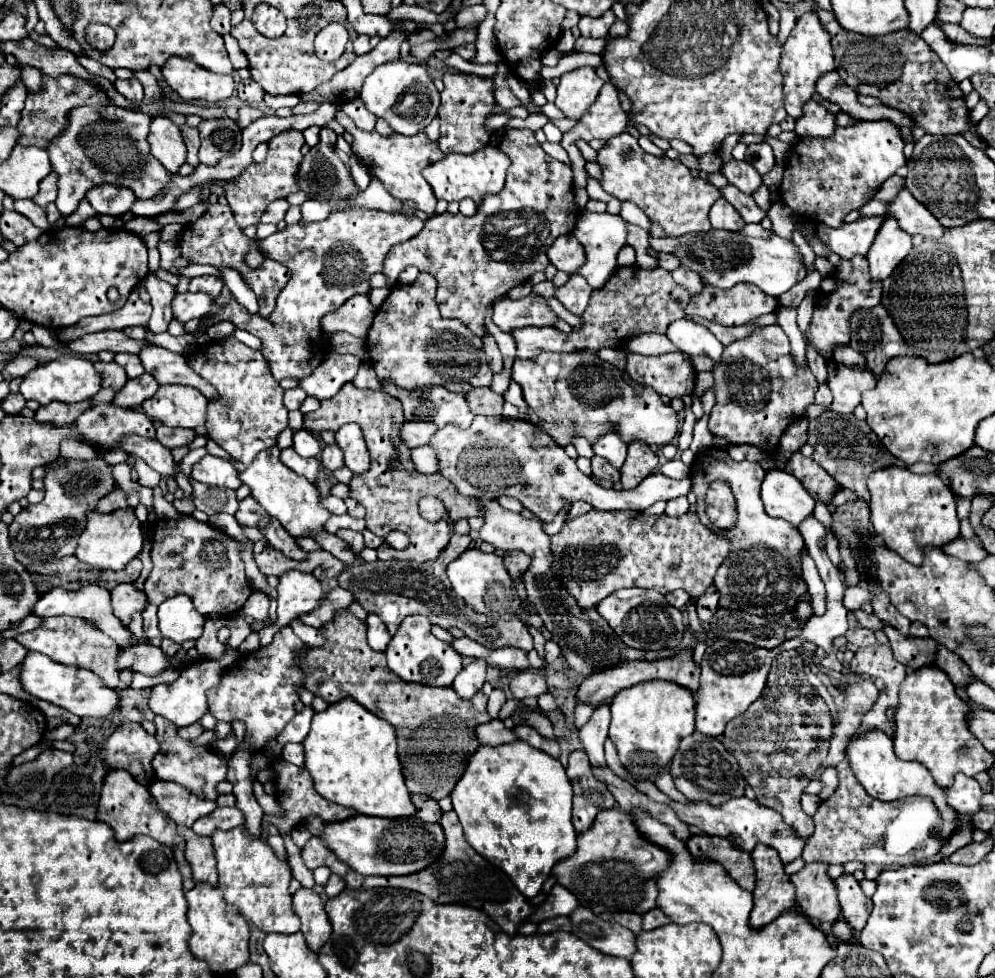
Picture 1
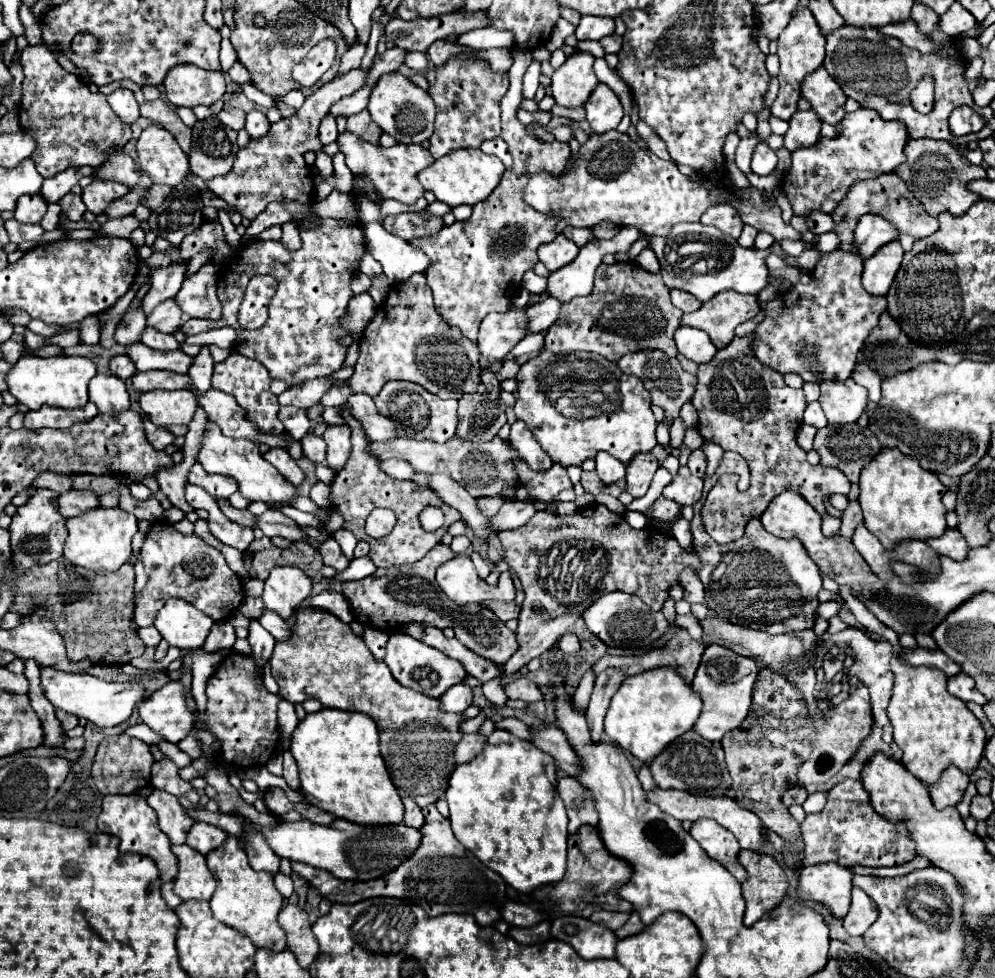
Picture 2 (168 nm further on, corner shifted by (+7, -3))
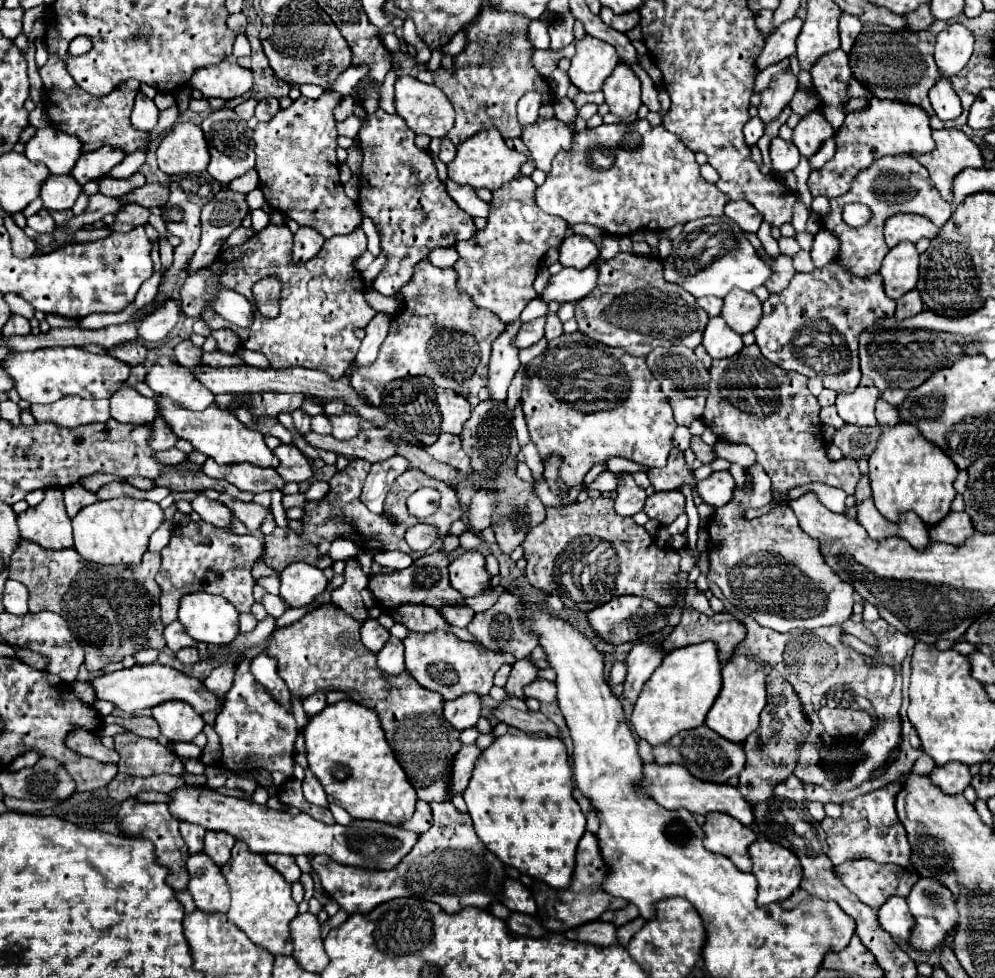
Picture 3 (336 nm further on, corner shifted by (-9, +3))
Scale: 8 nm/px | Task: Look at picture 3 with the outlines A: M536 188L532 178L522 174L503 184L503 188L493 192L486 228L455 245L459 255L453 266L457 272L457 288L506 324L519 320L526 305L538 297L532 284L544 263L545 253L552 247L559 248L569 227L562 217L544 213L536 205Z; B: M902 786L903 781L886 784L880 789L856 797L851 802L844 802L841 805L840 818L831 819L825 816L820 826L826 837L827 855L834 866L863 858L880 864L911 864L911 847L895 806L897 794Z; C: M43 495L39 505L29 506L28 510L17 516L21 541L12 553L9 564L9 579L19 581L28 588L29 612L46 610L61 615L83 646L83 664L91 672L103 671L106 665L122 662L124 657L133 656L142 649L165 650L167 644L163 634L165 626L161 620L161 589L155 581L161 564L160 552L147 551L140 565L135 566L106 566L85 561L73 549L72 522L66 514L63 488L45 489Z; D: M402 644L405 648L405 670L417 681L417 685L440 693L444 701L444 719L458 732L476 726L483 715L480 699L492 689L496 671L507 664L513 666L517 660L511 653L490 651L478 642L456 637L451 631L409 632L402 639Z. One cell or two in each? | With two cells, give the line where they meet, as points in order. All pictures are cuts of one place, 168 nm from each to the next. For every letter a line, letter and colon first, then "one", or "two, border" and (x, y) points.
A: one
B: one
C: two, border (21, 540), (29, 540), (50, 549), (72, 548)
D: two, border (480, 698), (475, 693), (468, 692), (444, 702)

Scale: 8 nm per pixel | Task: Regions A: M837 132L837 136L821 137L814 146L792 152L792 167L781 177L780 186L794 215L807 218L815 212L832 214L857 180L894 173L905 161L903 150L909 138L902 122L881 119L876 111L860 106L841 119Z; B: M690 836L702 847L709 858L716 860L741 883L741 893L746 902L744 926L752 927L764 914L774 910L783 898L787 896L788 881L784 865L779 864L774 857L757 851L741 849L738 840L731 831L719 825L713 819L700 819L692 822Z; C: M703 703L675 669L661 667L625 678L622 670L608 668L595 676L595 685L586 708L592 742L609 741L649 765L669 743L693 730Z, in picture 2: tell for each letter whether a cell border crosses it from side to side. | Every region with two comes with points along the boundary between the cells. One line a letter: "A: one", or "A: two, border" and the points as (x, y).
A: one
B: two, border (741, 849), (737, 853), (737, 858), (747, 875), (743, 883)
C: two, border (625, 678), (611, 697), (603, 718), (602, 726), (606, 740)

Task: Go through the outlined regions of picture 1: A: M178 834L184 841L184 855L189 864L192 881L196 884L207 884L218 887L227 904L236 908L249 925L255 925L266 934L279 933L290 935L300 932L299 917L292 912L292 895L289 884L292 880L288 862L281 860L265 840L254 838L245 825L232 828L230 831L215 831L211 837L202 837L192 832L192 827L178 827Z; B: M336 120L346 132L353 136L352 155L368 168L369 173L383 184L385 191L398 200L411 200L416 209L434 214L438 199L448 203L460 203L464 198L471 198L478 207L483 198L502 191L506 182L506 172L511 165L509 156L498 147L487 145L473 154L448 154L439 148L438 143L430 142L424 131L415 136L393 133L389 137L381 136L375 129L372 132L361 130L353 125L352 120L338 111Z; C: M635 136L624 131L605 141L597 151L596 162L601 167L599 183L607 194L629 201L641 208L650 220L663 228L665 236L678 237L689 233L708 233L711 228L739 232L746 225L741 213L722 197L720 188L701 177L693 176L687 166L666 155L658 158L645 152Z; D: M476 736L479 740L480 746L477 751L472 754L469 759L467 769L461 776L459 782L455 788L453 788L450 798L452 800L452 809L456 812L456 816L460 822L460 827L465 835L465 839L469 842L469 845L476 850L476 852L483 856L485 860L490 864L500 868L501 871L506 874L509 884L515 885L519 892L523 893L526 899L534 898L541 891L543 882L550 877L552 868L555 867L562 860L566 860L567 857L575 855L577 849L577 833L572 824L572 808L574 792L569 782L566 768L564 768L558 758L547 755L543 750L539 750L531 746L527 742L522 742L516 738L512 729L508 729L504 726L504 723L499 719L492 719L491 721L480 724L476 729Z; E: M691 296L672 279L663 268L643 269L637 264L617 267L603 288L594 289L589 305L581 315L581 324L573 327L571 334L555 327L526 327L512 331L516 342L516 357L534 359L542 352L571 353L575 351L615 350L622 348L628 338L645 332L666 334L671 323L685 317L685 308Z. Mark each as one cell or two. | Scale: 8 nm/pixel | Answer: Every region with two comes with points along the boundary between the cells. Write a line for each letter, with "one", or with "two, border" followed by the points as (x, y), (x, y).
A: two, border (210, 837), (215, 858), (218, 886)
B: two, border (446, 155), (431, 163), (422, 171), (424, 179), (438, 198)
C: two, border (721, 197), (710, 206), (707, 213), (712, 227)
D: two, border (517, 739), (497, 745), (480, 745)
E: one

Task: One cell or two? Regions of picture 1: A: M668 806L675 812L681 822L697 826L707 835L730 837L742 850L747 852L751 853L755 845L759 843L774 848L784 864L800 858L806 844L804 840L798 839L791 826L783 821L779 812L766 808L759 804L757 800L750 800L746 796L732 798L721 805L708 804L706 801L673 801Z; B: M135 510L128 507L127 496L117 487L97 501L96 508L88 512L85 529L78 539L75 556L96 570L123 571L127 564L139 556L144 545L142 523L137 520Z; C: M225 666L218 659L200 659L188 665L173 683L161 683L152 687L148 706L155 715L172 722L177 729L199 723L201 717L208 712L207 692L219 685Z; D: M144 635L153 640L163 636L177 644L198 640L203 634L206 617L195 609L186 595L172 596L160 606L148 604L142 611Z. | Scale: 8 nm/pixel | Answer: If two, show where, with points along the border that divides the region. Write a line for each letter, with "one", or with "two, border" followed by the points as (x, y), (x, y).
A: one
B: two, border (128, 507), (118, 507), (108, 512), (94, 510)
C: one
D: two, border (158, 606), (157, 626), (161, 634)

